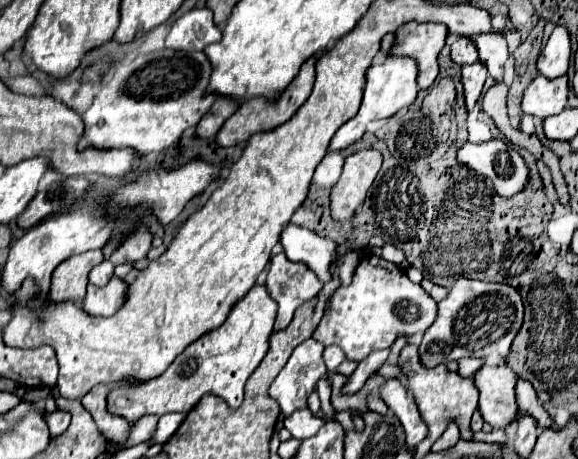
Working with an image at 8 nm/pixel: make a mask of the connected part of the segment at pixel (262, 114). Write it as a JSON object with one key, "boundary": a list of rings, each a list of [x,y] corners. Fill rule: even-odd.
{"boundary":[[[311,57],[311,61],[307,61],[307,65],[303,65],[303,69],[299,71],[299,77],[295,77],[295,81],[291,83],[291,89],[287,89],[287,93],[283,93],[283,97],[275,105],[263,105],[263,101],[245,101],[243,105],[239,105],[239,109],[223,123],[223,127],[215,135],[215,143],[219,147],[235,147],[237,143],[247,141],[255,133],[271,131],[271,129],[283,125],[307,101],[307,97],[313,89],[313,81],[315,81],[315,57]]]}

